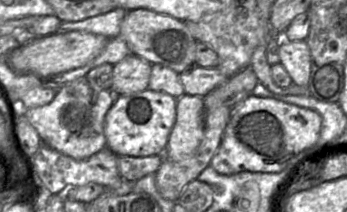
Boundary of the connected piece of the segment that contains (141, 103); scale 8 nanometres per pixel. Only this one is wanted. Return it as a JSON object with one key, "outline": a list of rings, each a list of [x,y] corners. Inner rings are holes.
{"outline":[[[151,89],[130,95],[116,96],[104,122],[107,147],[117,156],[163,155],[176,122],[176,106],[176,98]]]}

